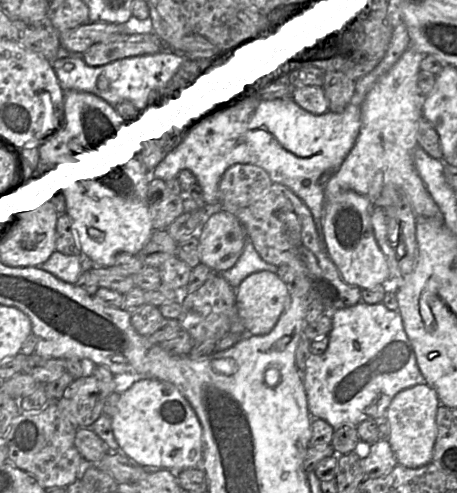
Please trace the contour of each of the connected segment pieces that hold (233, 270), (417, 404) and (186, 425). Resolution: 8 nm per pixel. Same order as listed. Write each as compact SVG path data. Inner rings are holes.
M247 238L243 252L235 264L219 273L233 288L236 288L250 274L264 270L277 273L278 267L264 261L252 241Z
M427 383L401 390L391 401L385 418L389 423L388 441L399 465L419 468L433 460L437 437L436 415L440 401L436 391Z
M158 379L135 382L120 394L111 424L121 451L139 464L166 470L197 468L204 471L201 423L174 384Z

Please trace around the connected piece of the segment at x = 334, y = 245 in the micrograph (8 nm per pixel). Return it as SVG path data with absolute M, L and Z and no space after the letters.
M343 191L335 198L328 198L323 207L322 234L327 252L342 279L361 290L386 284L389 278L388 261L375 238L371 215L373 205L364 195Z

